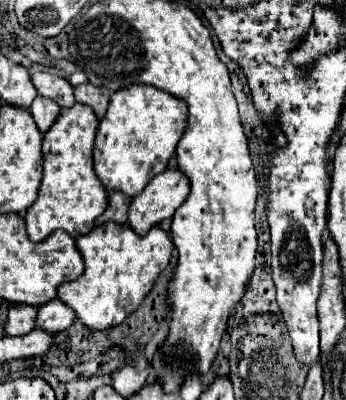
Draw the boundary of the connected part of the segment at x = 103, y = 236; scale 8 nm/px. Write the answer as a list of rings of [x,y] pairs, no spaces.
[[[103,223],[93,231],[79,235],[77,249],[85,261],[85,271],[79,279],[63,283],[57,297],[77,313],[77,319],[81,319],[83,325],[93,331],[103,331],[121,323],[141,305],[157,275],[169,265],[175,245],[161,225],[151,227],[147,235],[139,237],[127,225]]]

